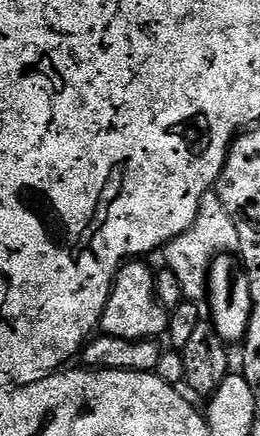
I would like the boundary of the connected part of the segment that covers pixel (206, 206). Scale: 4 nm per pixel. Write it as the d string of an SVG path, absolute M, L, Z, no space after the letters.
M213 192L206 194L200 200L200 208L196 212L196 220L192 228L188 228L188 232L167 242L164 247L165 269L171 270L176 276L185 301L201 303L207 297L210 263L218 255L233 251L237 244L236 224L232 224L224 204L220 204L220 196Z

